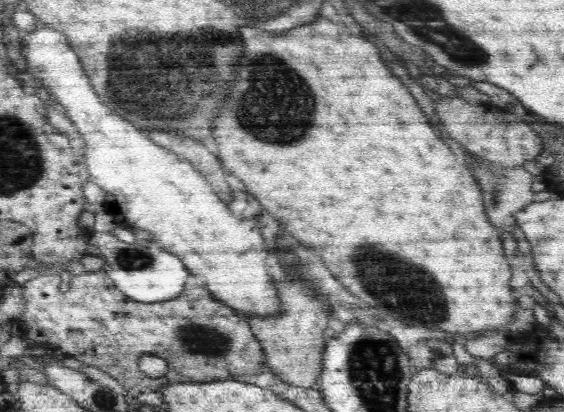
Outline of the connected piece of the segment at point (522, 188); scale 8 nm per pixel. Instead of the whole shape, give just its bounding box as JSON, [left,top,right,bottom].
[478,161,534,231]

